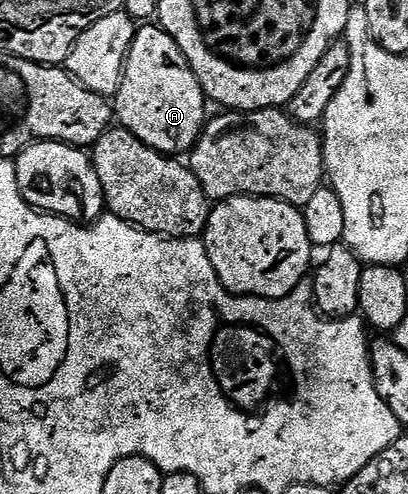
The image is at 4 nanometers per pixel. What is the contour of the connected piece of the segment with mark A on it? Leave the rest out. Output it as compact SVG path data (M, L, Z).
M142 24L129 48L125 60L125 74L115 98L115 117L120 128L126 129L155 151L166 155L185 155L201 138L201 130L207 120L205 105L207 106L205 93L195 71L191 71L183 51L179 51L179 43L175 43L175 39L171 39L171 35L167 35L167 31L162 29L160 24Z

